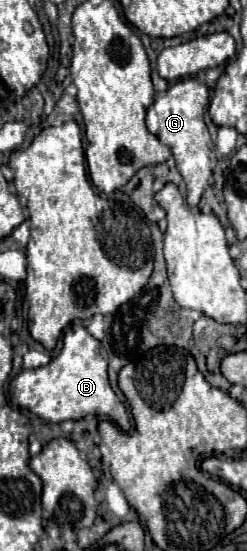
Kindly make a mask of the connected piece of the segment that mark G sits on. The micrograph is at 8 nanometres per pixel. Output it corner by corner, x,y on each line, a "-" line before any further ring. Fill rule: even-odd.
183,78
175,82
163,96
157,96
149,106
145,122
149,132
153,132
163,144
171,148
177,170
187,184
187,204
197,206
203,190
209,186
216,157
211,151
212,139
203,122
205,110
209,106
209,88
197,78

